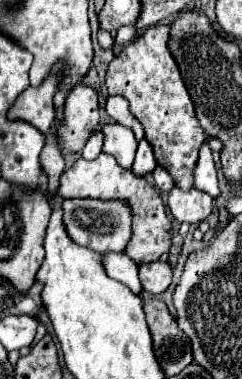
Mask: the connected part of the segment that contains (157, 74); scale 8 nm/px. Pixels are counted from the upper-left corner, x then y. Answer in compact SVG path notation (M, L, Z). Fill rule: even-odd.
M163 23L147 27L109 63L105 83L109 95L123 95L129 101L131 113L143 125L145 139L153 145L157 163L171 173L179 189L189 191L193 189L197 151L205 139L205 131L195 117L193 101L181 79L179 65L167 47L169 31L169 25Z

